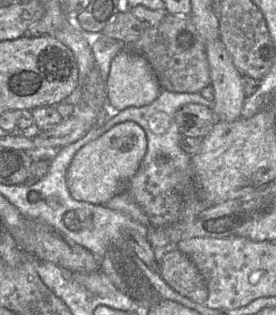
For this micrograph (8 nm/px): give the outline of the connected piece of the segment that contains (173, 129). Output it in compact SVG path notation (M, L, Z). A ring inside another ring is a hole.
M162 90L158 98L151 104L141 107L129 107L121 111L113 110L109 113L111 124L120 124L124 122L134 122L139 125L145 132L147 138L147 150L141 162L142 166L147 166L161 156L169 157L175 164L175 167L182 176L189 176L189 166L191 167L191 157L180 147L182 138L177 123L176 113L185 104L198 103L212 109L213 103L198 93L177 93ZM118 113L118 114L117 114Z

